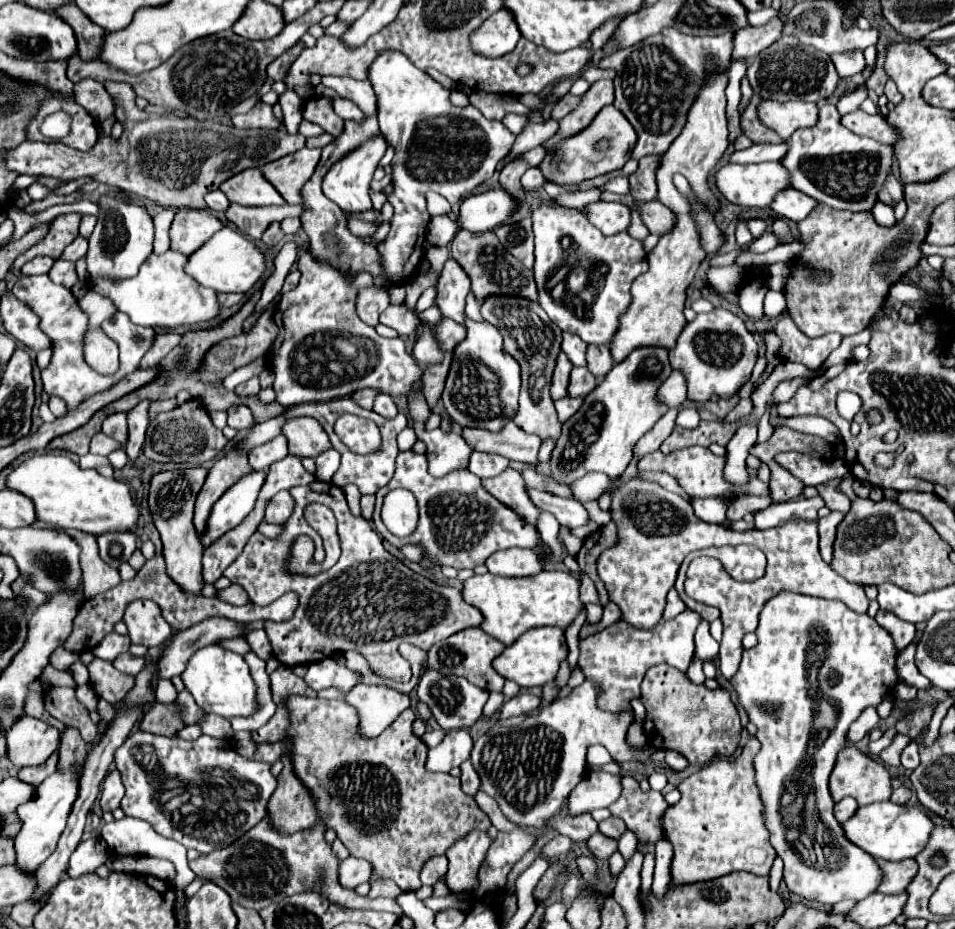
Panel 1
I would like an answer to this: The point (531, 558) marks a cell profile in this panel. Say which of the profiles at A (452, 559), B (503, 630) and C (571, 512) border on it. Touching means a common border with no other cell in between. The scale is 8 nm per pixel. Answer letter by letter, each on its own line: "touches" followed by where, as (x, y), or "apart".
A: touches (507, 549)
B: touches (514, 576)
C: apart

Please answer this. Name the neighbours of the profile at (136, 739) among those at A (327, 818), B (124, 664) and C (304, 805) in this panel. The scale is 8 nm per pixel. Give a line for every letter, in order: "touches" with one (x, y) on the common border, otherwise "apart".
A: touches (248, 756)
B: apart
C: touches (270, 796)

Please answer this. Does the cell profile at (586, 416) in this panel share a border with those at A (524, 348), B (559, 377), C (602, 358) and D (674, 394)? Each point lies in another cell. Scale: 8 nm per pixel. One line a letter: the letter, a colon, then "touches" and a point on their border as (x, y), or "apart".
A: touches (560, 432)
B: apart
C: touches (607, 373)
D: touches (659, 390)

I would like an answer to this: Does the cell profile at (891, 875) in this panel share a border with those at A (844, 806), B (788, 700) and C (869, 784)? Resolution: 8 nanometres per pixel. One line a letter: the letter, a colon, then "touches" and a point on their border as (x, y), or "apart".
A: apart
B: touches (880, 873)
C: apart

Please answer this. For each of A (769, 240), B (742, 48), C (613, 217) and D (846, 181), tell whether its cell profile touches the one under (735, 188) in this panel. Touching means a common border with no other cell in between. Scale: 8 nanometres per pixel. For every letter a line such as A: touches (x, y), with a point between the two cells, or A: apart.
A: apart
B: apart
C: apart
D: touches (786, 171)

